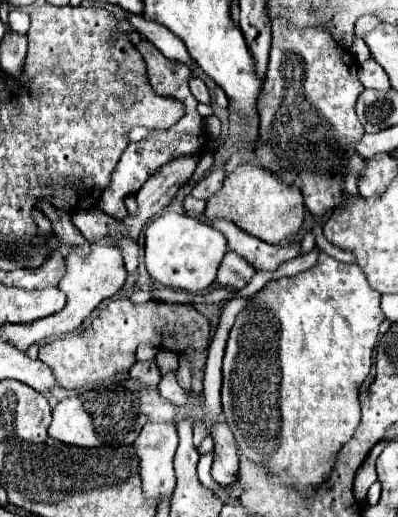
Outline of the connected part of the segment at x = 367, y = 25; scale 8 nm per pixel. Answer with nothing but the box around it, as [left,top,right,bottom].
[355,16,379,36]

